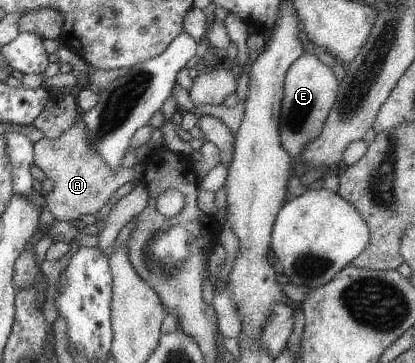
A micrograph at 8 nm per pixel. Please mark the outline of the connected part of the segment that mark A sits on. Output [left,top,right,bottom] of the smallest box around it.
[32,116,144,223]

